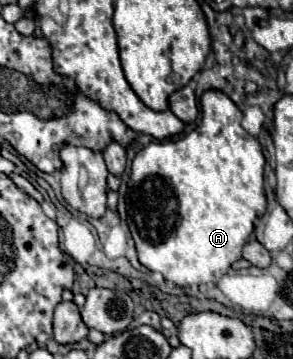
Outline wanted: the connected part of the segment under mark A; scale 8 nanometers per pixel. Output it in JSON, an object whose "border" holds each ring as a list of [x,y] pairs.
{"border":[[[205,91],[199,99],[201,103],[201,123],[189,131],[187,135],[179,137],[179,139],[169,139],[169,141],[151,141],[147,147],[143,147],[133,163],[131,163],[131,175],[129,175],[129,181],[127,181],[127,225],[129,225],[129,231],[133,235],[133,241],[135,241],[135,247],[137,247],[137,255],[139,255],[139,261],[149,269],[149,271],[157,271],[161,273],[167,281],[179,285],[179,287],[191,287],[191,285],[205,285],[205,283],[217,283],[231,267],[233,261],[241,259],[241,249],[243,245],[247,243],[247,239],[251,237],[253,233],[253,223],[262,212],[265,212],[267,208],[267,199],[264,191],[263,174],[265,167],[265,157],[261,153],[261,145],[259,141],[249,135],[241,121],[243,121],[243,111],[227,97],[227,95],[221,95],[221,91]]]}

